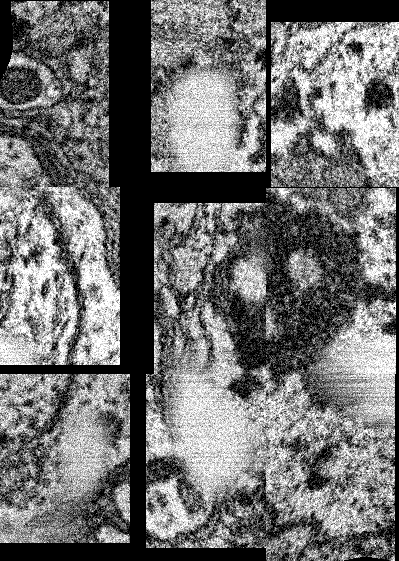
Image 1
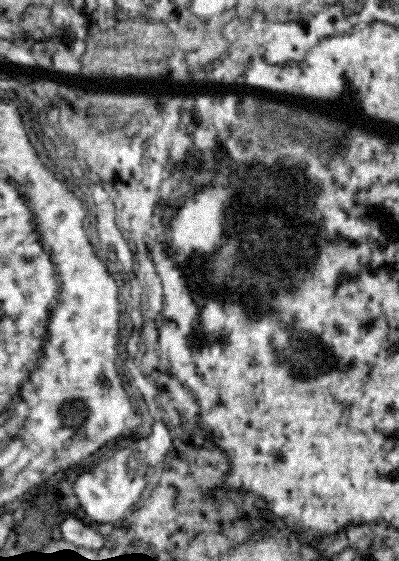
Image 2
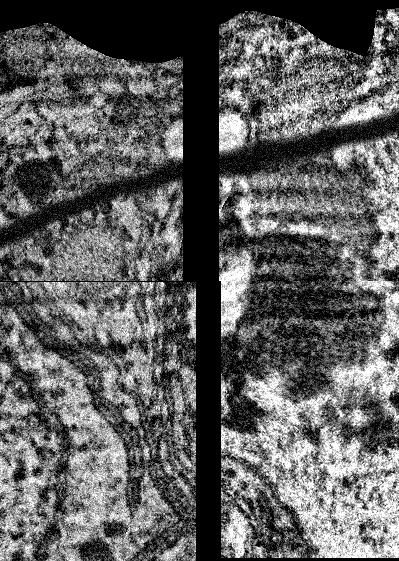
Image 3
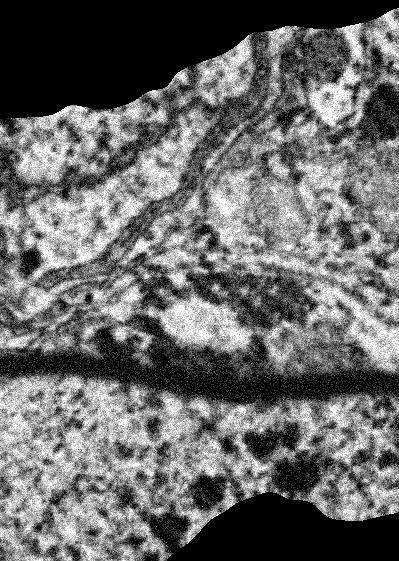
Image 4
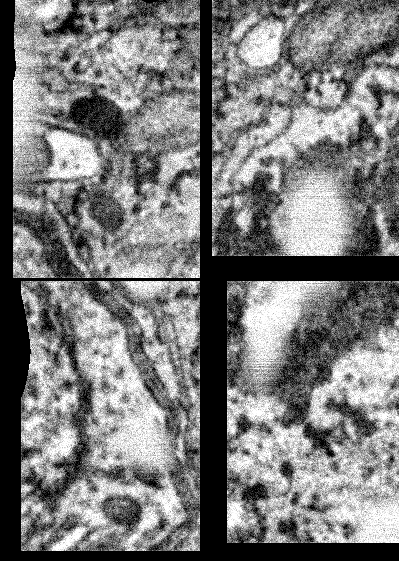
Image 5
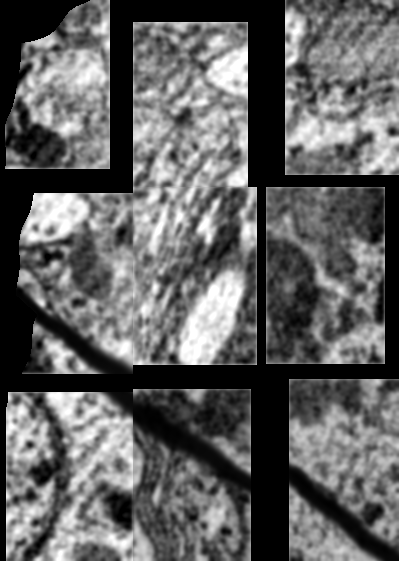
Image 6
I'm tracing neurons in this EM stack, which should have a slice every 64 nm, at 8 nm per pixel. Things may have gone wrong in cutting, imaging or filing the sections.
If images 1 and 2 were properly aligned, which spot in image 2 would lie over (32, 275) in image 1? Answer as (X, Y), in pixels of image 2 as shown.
(11, 252)

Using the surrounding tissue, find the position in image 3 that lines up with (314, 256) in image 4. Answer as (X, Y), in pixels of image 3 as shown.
(135, 244)

